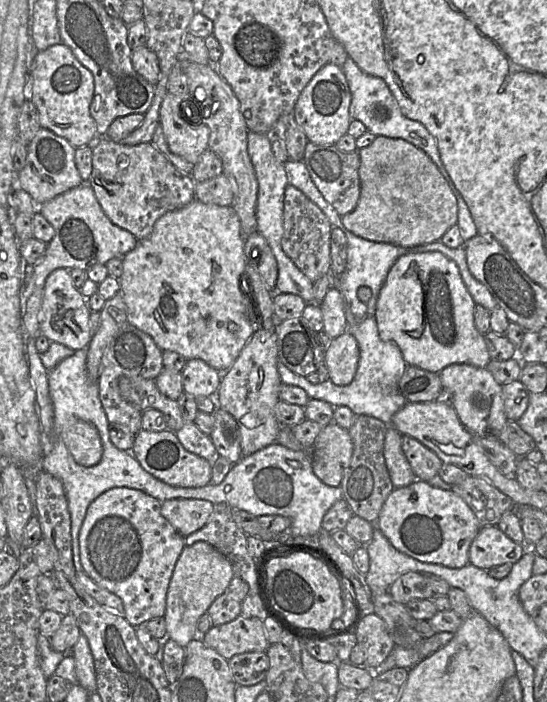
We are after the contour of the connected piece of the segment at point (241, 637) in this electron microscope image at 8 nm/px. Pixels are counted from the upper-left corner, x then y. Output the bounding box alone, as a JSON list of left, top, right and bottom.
[203,615,270,660]

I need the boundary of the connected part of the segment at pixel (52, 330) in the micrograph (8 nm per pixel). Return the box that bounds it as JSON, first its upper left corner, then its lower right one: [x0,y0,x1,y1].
[39,269,93,351]

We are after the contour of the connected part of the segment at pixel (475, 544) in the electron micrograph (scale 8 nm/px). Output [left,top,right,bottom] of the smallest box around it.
[469,526,526,571]

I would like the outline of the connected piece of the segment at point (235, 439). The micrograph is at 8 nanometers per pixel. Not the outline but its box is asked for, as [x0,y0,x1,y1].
[209,408,243,464]

